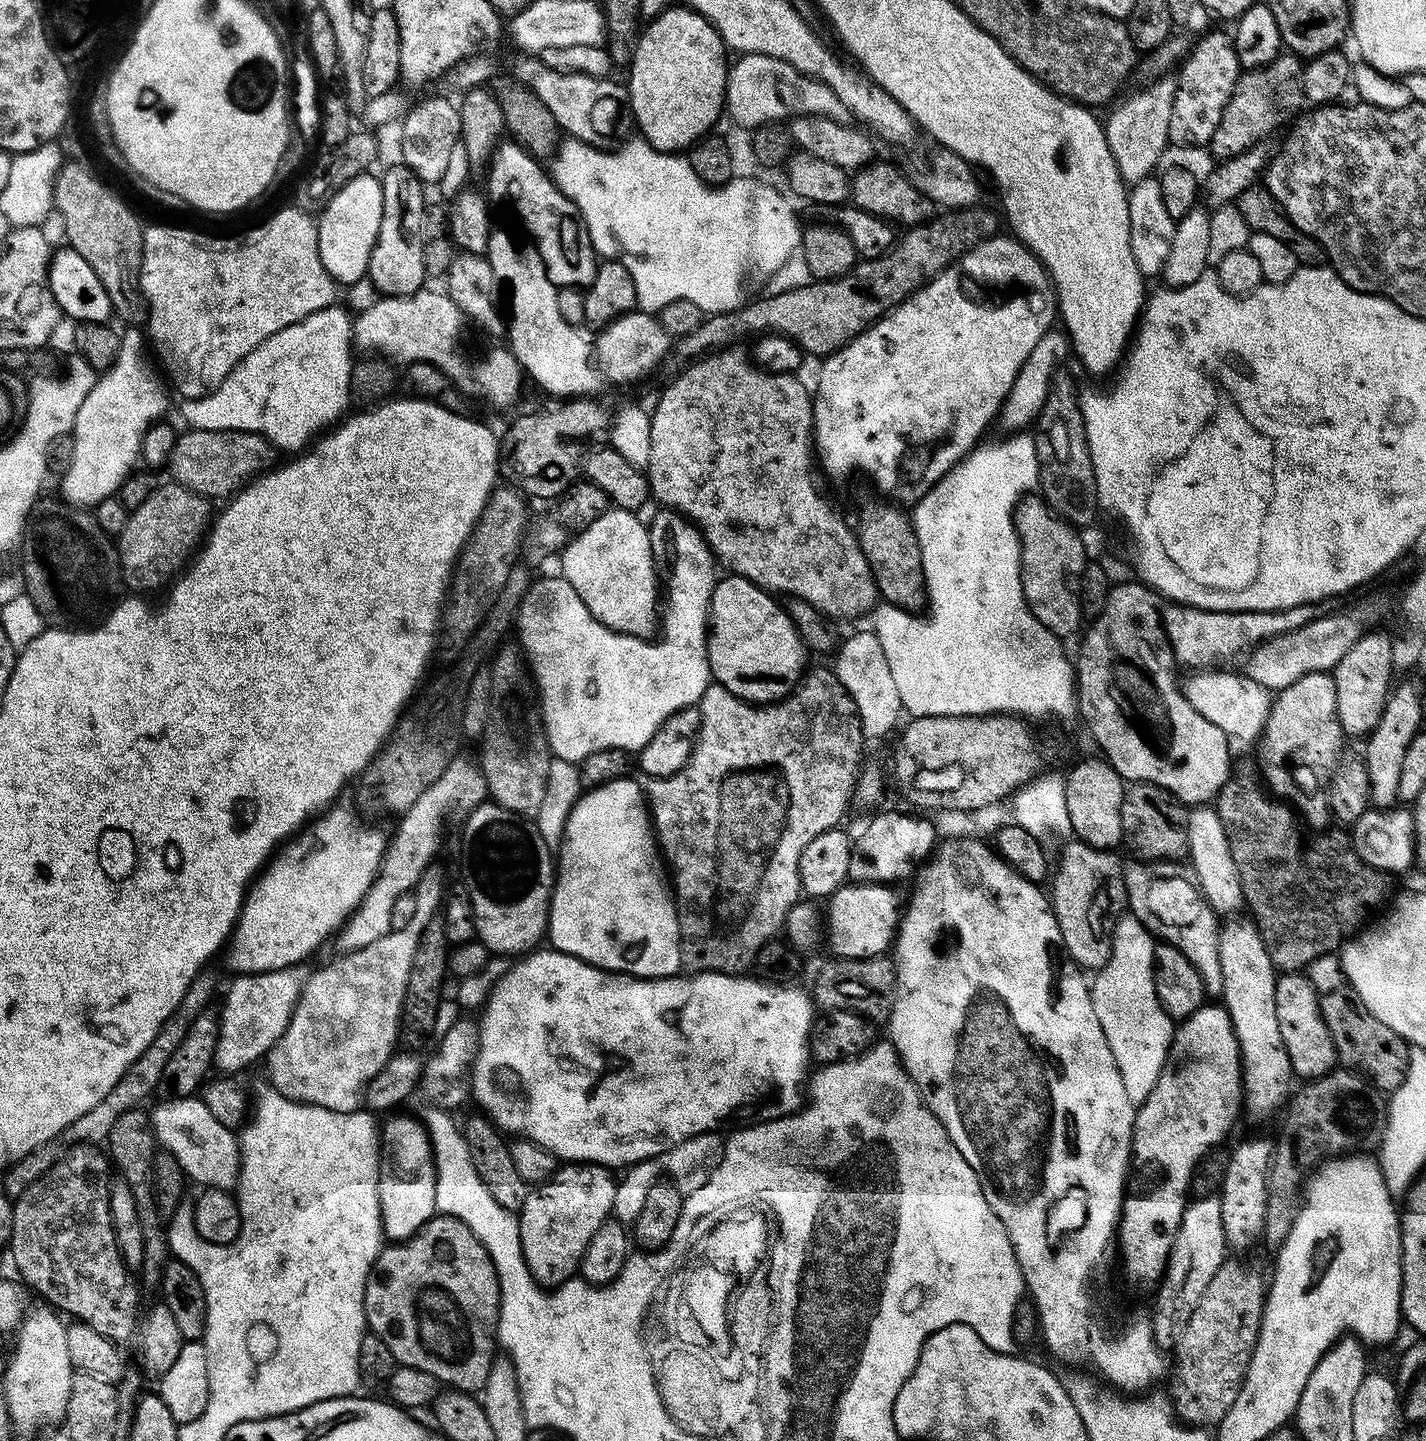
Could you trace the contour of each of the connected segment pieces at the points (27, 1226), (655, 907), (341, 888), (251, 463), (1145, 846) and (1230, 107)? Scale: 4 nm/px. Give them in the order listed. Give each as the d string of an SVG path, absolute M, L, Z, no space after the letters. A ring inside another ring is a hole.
M90 1144L69 1147L61 1160L44 1173L42 1183L15 1197L13 1234L7 1247L12 1250L15 1275L31 1291L33 1288L45 1296L53 1309L69 1312L115 1344L127 1346L140 1328L136 1317L140 1292L114 1238L108 1197L110 1164L100 1151Z
M632 778L612 780L609 784L599 784L597 788L589 788L576 801L570 810L564 840L558 849L558 871L556 886L552 889L552 909L548 915L547 939L552 939L551 947L557 952L565 952L585 960L595 968L603 968L606 972L619 972L625 976L634 976L645 980L662 980L665 976L674 976L681 971L680 963L680 927L673 889L670 887L669 877L666 875L666 864L658 847L656 833L652 826L652 817L646 803L646 792L632 781Z
M337 806L329 807L327 810L319 813L307 826L300 829L295 836L291 837L271 857L269 863L265 864L262 871L253 879L244 898L244 904L240 908L240 916L236 920L236 926L232 929L230 943L228 948L228 964L233 968L233 973L236 974L251 974L254 972L273 972L279 968L291 969L296 966L299 960L304 960L324 939L335 937L340 929L347 924L348 919L359 907L360 903L364 901L364 896L370 890L373 882L380 874L380 866L384 863L384 855L386 853L386 836L379 832L376 828L360 828L360 820L357 809L350 806L350 808L336 808Z
M196 428L185 431L177 435L166 468L172 471L171 479L175 483L200 496L231 498L245 484L277 463L277 449L258 433L215 432Z
M1135 782L1129 783L1127 787L1124 789L1124 797L1122 798L1122 830L1124 831L1124 839L1123 843L1128 844L1128 848L1133 852L1136 856L1141 856L1141 861L1144 862L1152 862L1148 860L1180 860L1189 855L1188 850L1188 824L1187 824L1187 815L1185 805L1181 804L1179 800L1176 799L1175 796L1171 796L1169 792L1166 790L1162 790L1158 786L1154 786L1153 784L1137 784Z
M1281 54L1266 66L1241 71L1234 86L1234 94L1230 94L1226 110L1222 110L1218 130L1214 130L1210 151L1216 155L1217 161L1234 158L1260 141L1267 141L1270 137L1268 135L1279 126L1280 116L1291 121L1301 111L1299 108L1305 107L1306 101L1302 90L1303 69L1301 57L1295 54ZM1276 96L1280 96L1280 100Z

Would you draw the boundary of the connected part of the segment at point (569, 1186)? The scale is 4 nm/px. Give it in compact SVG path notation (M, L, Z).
M564 1162L557 1167L549 1180L543 1180L529 1191L526 1202L518 1213L522 1254L525 1256L530 1274L542 1286L565 1284L581 1271L583 1255L586 1254L590 1240L597 1233L598 1228L613 1215L617 1183L613 1169L606 1168L602 1164Z

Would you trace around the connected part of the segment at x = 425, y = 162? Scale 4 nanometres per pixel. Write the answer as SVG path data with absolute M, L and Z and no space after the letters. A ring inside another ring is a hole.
M432 96L429 100L415 101L404 116L400 128L399 159L416 175L424 186L436 186L445 173L449 155L460 139L459 107L444 96Z

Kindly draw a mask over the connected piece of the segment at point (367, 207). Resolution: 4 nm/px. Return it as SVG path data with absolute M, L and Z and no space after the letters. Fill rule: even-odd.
M372 175L350 178L318 216L318 254L322 266L340 286L349 286L368 275L370 254L382 226L382 180L379 175Z

